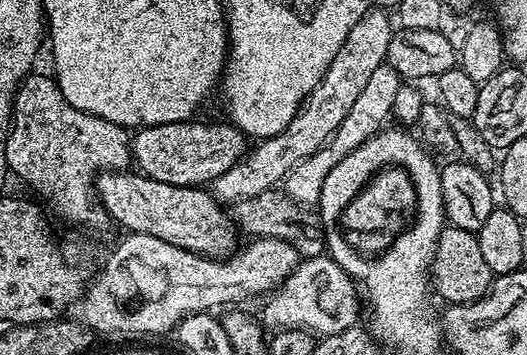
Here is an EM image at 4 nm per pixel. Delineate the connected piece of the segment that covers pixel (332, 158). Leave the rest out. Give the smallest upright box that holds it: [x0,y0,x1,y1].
[284,62,401,205]

